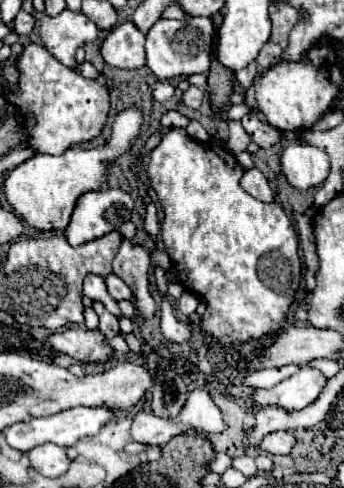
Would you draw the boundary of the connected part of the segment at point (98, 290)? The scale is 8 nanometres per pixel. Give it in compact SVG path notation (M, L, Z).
M95 274L87 276L85 282L83 282L83 294L85 294L87 298L91 298L91 300L99 300L99 302L103 302L105 308L107 308L111 314L115 314L115 316L121 314L117 302L115 302L115 300L109 296L109 292L107 292L105 276L95 276Z

